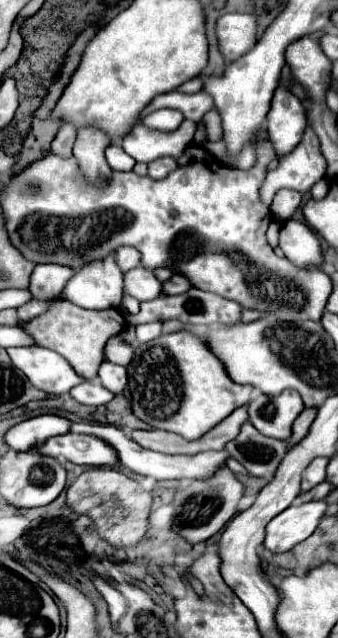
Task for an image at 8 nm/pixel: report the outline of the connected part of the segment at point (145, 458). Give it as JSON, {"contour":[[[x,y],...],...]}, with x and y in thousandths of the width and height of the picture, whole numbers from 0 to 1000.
{"contour":[[[216,665],[210,677],[222,680],[263,680],[263,683],[287,683],[305,687],[305,693],[317,693],[322,699],[340,699],[352,727],[376,730],[388,740],[417,743],[417,746],[447,746],[459,752],[541,752],[541,749],[612,749],[624,746],[648,730],[660,730],[666,718],[678,715],[666,705],[648,708],[595,708],[595,712],[571,712],[571,715],[494,715],[494,712],[470,712],[470,708],[447,708],[417,702],[405,693],[393,693],[388,687],[376,687],[364,680],[364,674],[352,674],[346,668],[328,665]]]}

